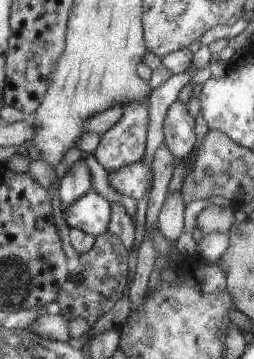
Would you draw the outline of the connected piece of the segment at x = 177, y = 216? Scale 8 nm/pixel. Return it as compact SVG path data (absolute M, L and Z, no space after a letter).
M178 191L163 200L158 213L156 229L169 243L175 243L179 235L183 233L184 205Z

